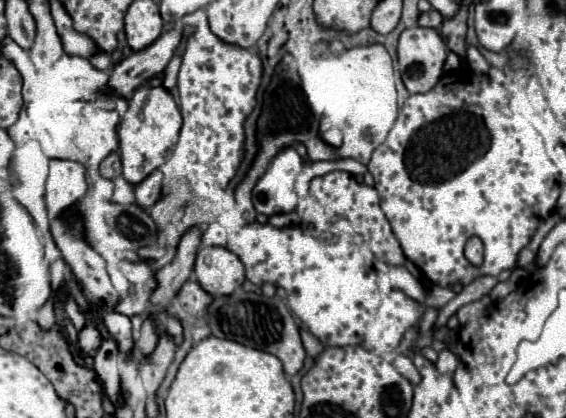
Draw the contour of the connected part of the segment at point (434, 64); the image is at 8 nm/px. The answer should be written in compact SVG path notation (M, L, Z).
M424 26L406 28L400 34L400 42L398 42L398 66L400 66L402 82L408 88L408 92L410 94L428 92L440 80L446 56L448 56L448 48L438 30L424 28Z

